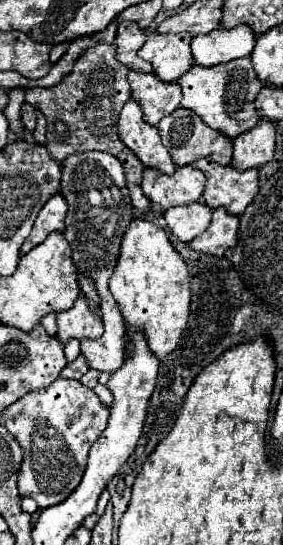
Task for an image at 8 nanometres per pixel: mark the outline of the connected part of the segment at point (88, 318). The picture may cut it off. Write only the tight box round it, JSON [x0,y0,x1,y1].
[57,293,103,343]

